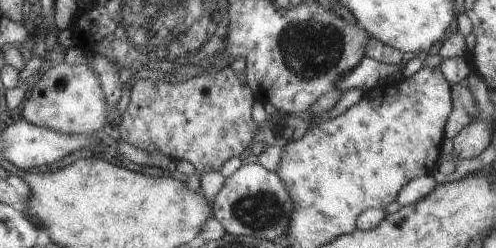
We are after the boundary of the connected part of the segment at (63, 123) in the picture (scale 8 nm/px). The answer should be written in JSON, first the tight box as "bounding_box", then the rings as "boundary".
{"bounding_box":[21,64,110,135],"boundary":[[[57,64],[32,82],[29,90],[21,115],[31,125],[65,135],[90,135],[99,128],[108,127],[110,116],[105,107],[105,95],[98,77],[87,64]]]}

